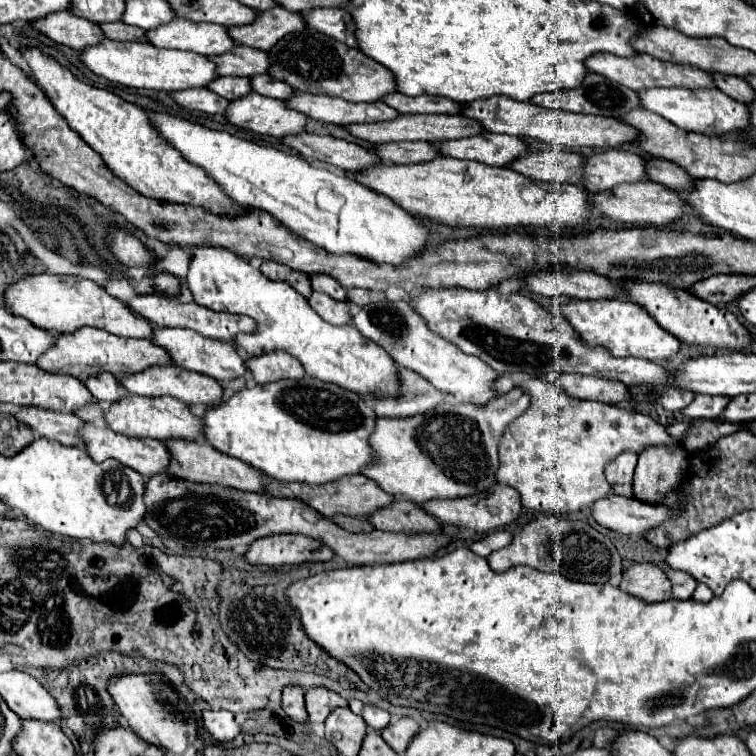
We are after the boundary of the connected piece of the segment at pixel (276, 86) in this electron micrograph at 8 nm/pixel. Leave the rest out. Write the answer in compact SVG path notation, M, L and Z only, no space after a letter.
M269 75L251 77L251 85L253 85L255 93L265 95L265 97L275 97L275 99L287 99L297 93L295 89L291 89L291 85L283 85L281 81L275 81Z

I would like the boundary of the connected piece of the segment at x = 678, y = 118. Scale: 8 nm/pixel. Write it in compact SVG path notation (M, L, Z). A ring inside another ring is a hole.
M671 87L671 89L643 89L639 91L641 103L645 109L673 121L677 127L693 131L693 133L715 133L715 137L723 137L731 131L739 131L739 129L747 129L751 125L751 115L749 115L749 107L745 107L743 103L727 97L723 91L719 89L679 89L679 87Z

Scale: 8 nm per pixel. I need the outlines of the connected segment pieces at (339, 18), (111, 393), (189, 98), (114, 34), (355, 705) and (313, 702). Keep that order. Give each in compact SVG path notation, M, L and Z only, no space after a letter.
M311 9L303 15L309 27L319 29L321 33L345 43L347 47L357 47L351 13L345 13L345 9Z
M103 373L103 375L93 375L85 379L87 389L93 393L93 397L97 401L121 401L121 397L125 395L123 387L119 385L119 379L111 373Z
M185 89L185 91L175 91L173 99L187 109L197 109L203 113L225 113L229 107L229 101L219 97L217 93L211 93L211 89Z
M123 21L103 23L101 29L109 39L117 39L117 41L147 41L147 31L145 29L131 27L127 23L123 23Z
M349 699L349 707L351 707L353 713L361 715L365 719L365 723L371 725L371 727L375 727L377 731L381 731L389 723L389 717L391 717L385 709L375 707L375 705L365 705L359 699Z
M315 687L305 693L307 713L311 723L323 723L327 715L341 705L347 705L347 699L343 699L339 693L327 689L327 687Z

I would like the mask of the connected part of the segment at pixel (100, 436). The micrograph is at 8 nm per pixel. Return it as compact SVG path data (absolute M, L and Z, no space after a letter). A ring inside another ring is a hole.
M87 423L83 429L81 429L81 435L87 443L87 453L91 455L93 461L105 461L105 459L117 459L119 463L135 469L137 473L141 473L143 477L153 477L157 473L167 473L169 469L169 461L171 461L171 455L169 455L169 449L163 441L157 441L157 439L133 439L133 437L123 437L111 429L99 429L91 423Z

